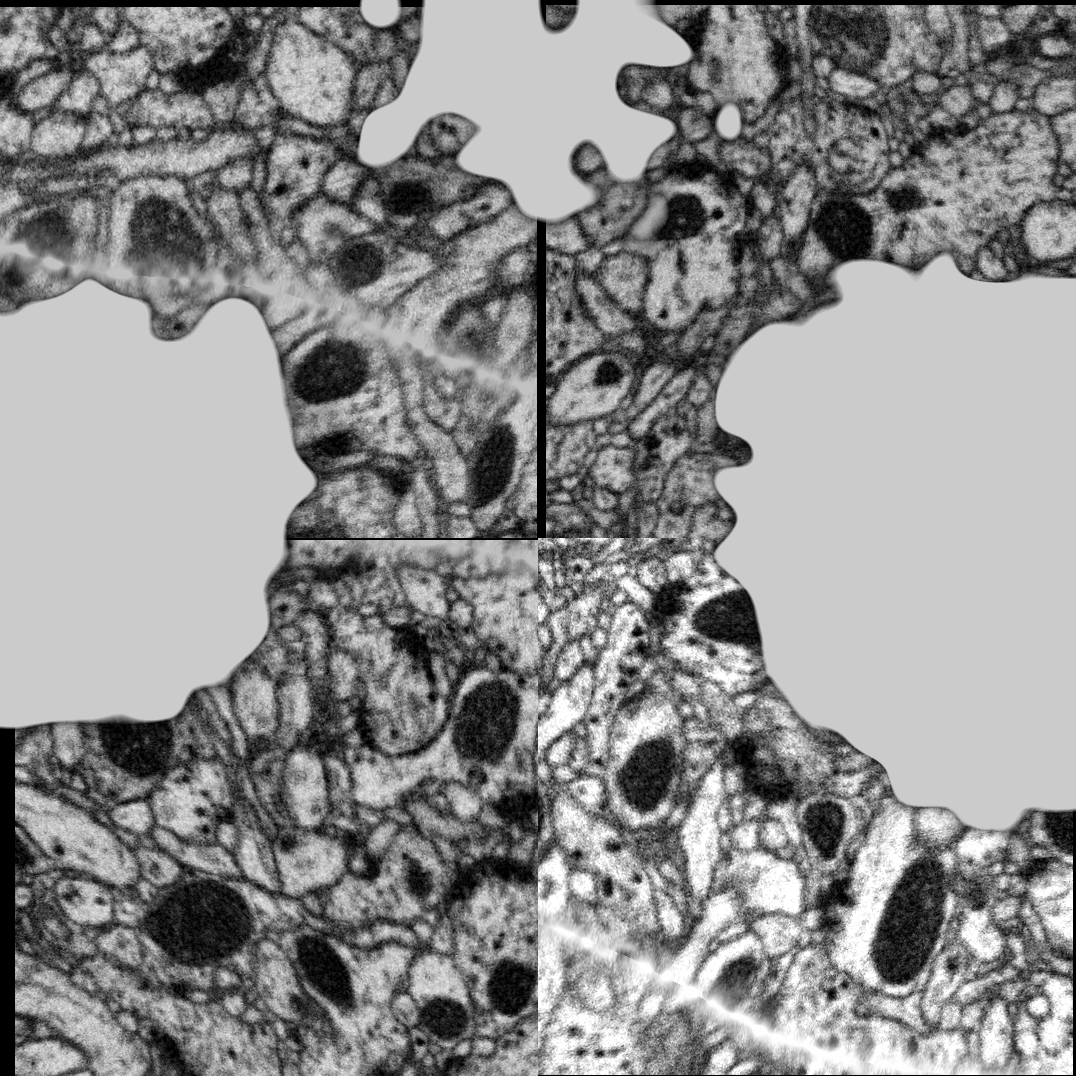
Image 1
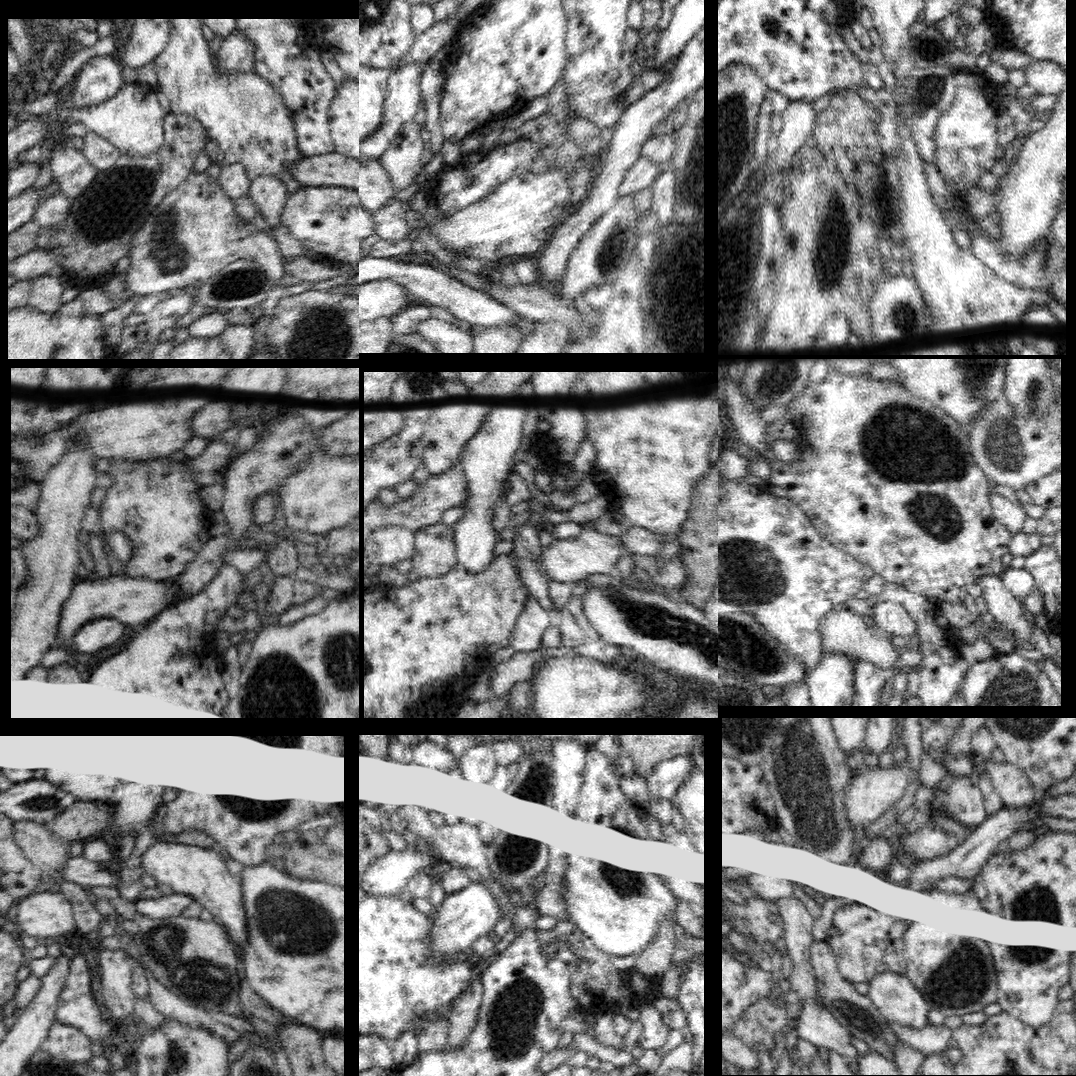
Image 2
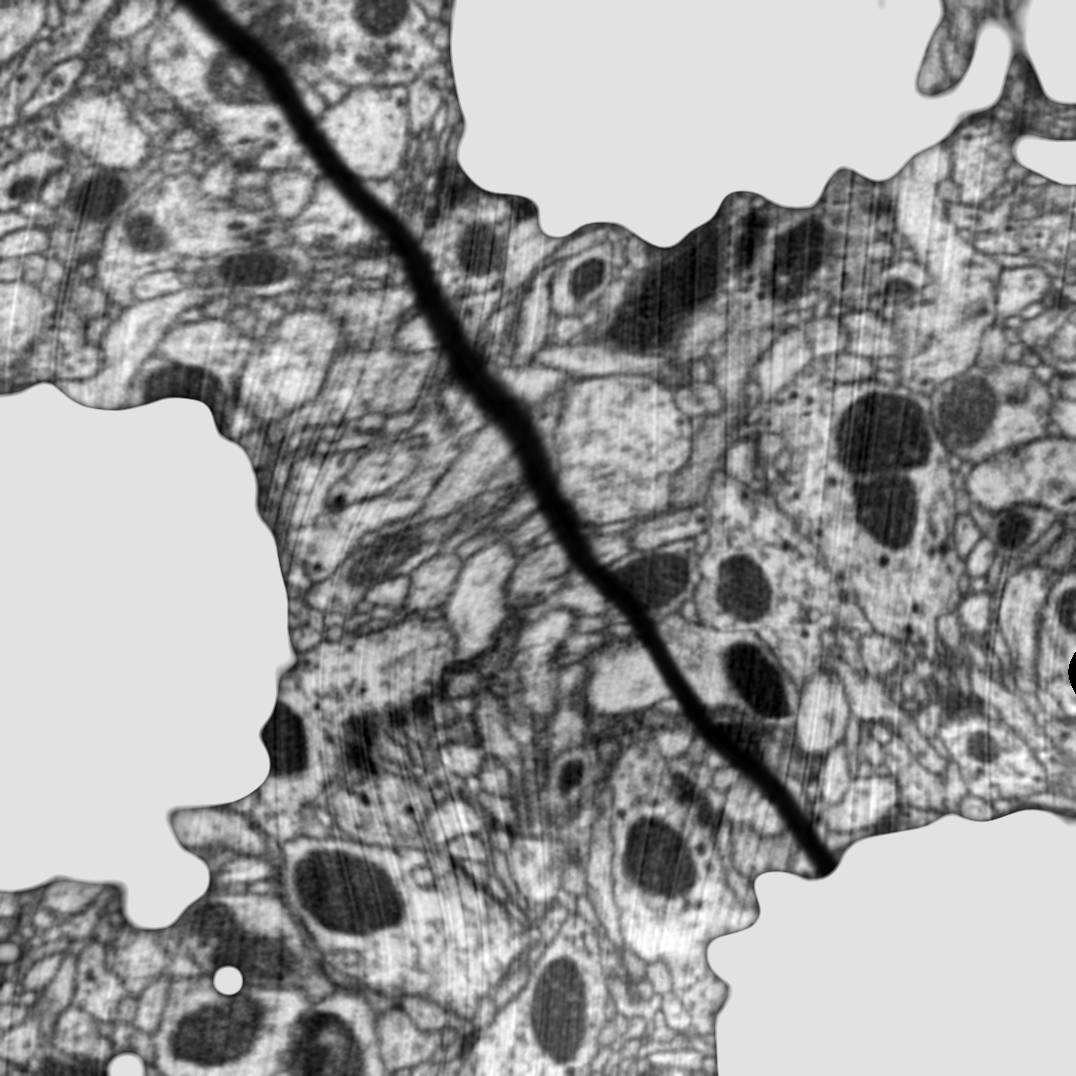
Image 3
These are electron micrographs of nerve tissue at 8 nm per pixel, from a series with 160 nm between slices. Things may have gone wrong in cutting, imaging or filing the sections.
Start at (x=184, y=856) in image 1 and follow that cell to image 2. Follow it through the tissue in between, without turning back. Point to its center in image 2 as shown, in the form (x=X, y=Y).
(x=771, y=886)

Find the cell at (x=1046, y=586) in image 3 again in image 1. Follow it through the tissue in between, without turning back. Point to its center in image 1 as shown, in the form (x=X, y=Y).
(x=996, y=1031)

